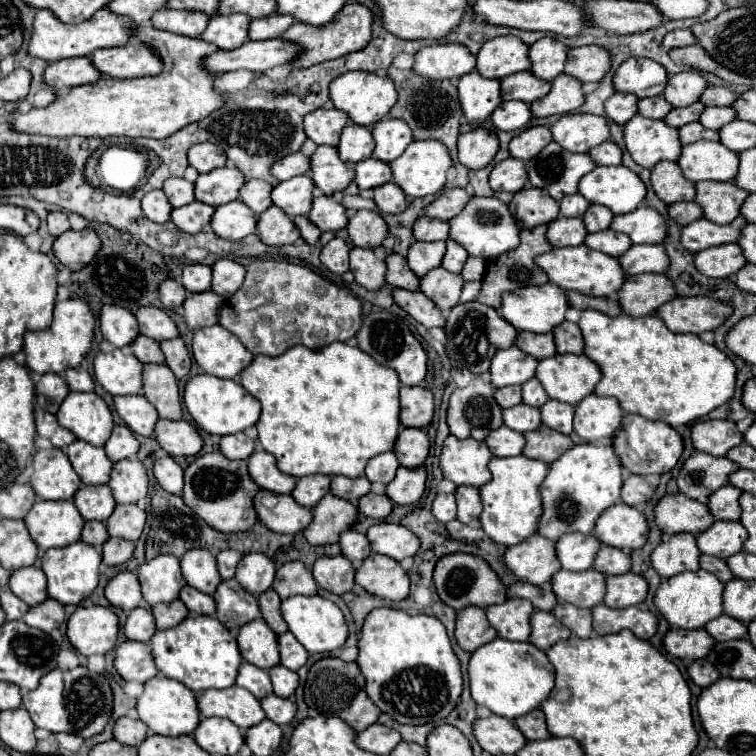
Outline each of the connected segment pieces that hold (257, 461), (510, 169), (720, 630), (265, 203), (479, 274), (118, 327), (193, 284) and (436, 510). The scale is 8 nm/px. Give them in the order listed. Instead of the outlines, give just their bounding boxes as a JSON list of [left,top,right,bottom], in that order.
[[249,451,295,494],[489,157,527,191],[705,613,747,641],[239,179,273,215],[461,257,485,281],[99,305,139,347],[181,263,211,293],[433,493,457,523]]

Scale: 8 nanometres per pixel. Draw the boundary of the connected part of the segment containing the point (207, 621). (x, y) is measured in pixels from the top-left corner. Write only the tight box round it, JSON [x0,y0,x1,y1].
[151,615,243,689]

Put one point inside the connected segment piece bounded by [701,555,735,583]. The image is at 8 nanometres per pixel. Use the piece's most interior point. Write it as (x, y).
(718, 566)

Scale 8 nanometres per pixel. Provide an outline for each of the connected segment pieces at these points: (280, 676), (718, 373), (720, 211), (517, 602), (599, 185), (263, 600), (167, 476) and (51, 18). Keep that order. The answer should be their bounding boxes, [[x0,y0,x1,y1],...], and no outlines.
[[269,665,299,697],[579,309,735,427],[695,181,747,225],[487,599,533,641],[579,167,645,215],[259,589,287,635],[155,457,183,493],[27,9,131,63]]

